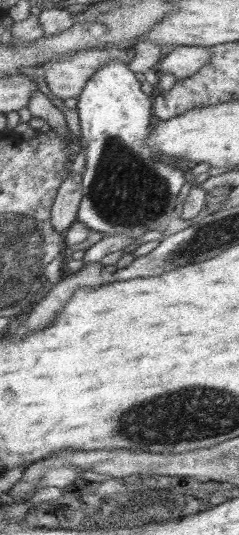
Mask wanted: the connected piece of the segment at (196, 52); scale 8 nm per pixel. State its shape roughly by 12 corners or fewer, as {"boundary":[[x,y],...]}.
{"boundary":[[176,46],[157,64],[159,76],[192,77],[211,60],[205,46]]}

